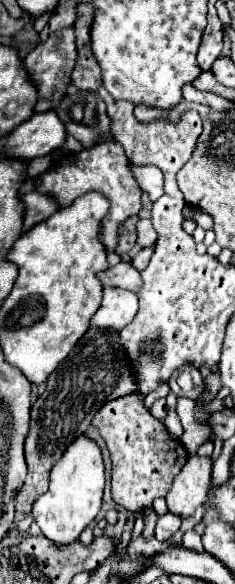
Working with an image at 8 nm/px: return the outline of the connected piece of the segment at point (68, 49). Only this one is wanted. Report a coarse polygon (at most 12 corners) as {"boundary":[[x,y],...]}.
{"boundary":[[73,27],[53,31],[23,59],[39,89],[55,109],[77,63]]}

